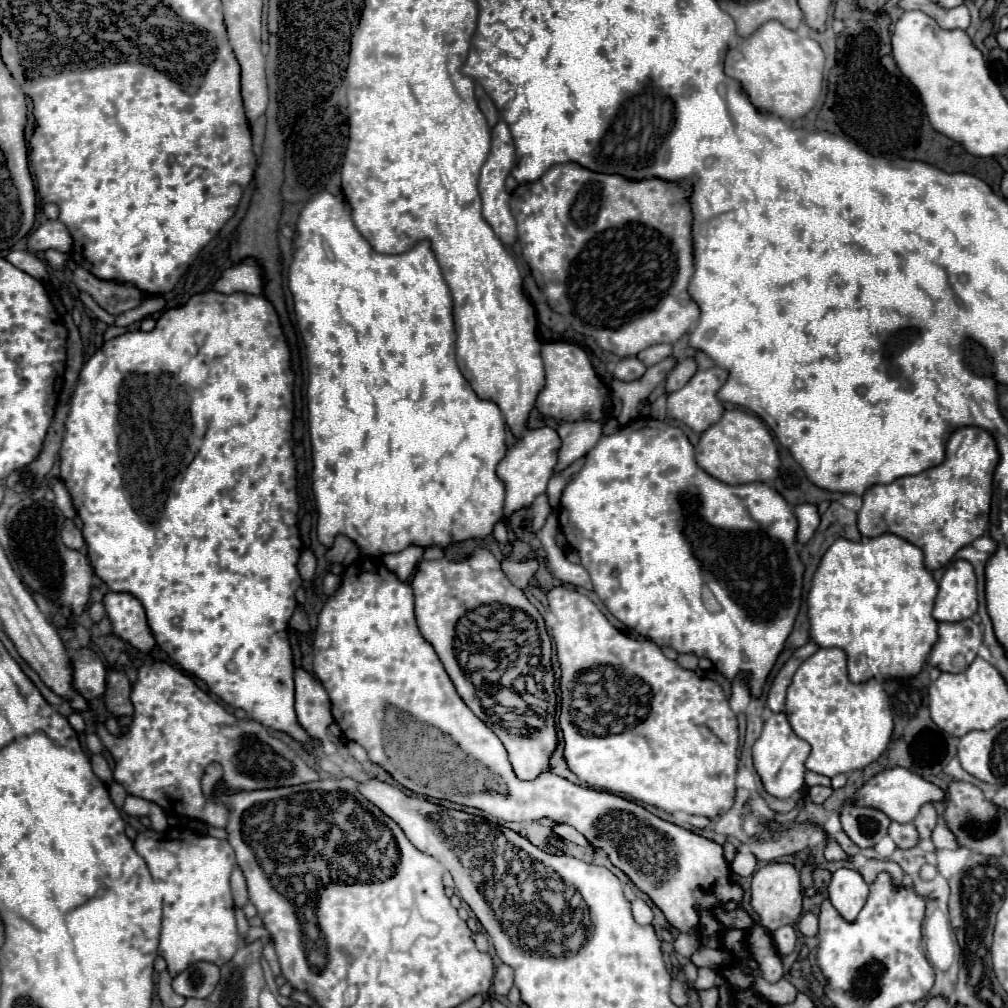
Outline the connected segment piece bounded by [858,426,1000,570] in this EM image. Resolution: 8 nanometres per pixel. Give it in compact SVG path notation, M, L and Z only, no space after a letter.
M962 426L948 440L946 454L950 456L946 456L946 460L934 468L928 468L914 476L898 478L892 484L876 484L868 488L864 494L864 504L858 512L860 534L866 538L874 538L874 536L892 532L904 538L906 542L918 546L924 552L924 564L928 570L944 568L960 548L980 538L988 530L988 524L990 524L988 518L990 518L990 502L992 502L992 476L1000 460L996 440L984 428Z

